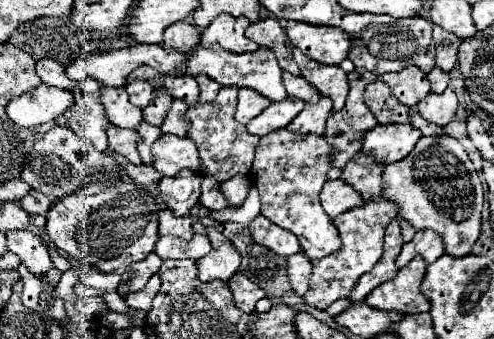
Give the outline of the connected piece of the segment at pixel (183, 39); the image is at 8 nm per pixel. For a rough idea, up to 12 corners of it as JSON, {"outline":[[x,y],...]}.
{"outline":[[178,21],[164,31],[166,49],[190,49],[200,29]]}

